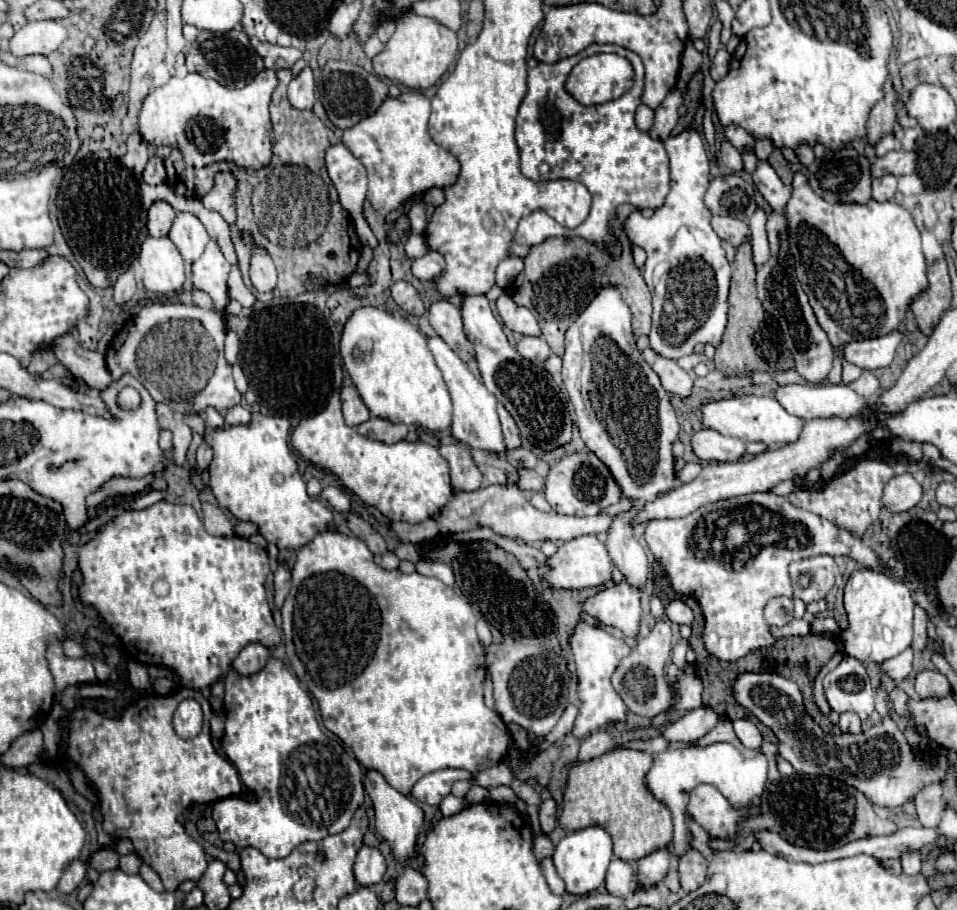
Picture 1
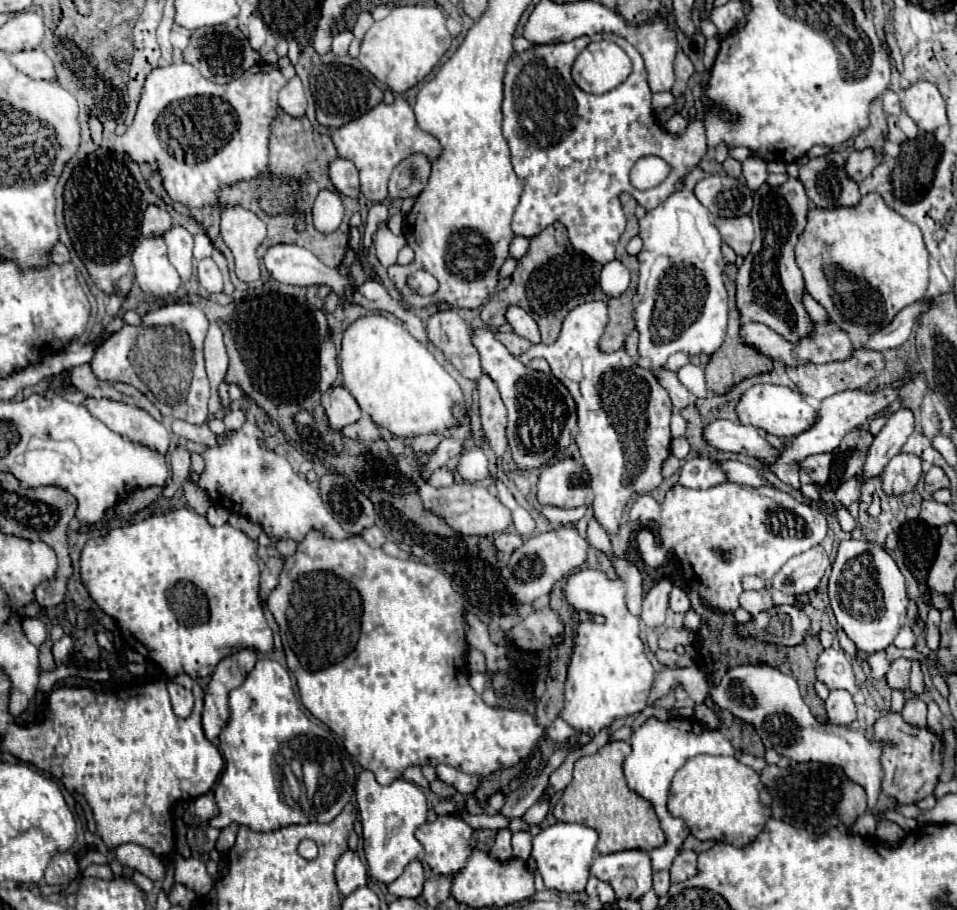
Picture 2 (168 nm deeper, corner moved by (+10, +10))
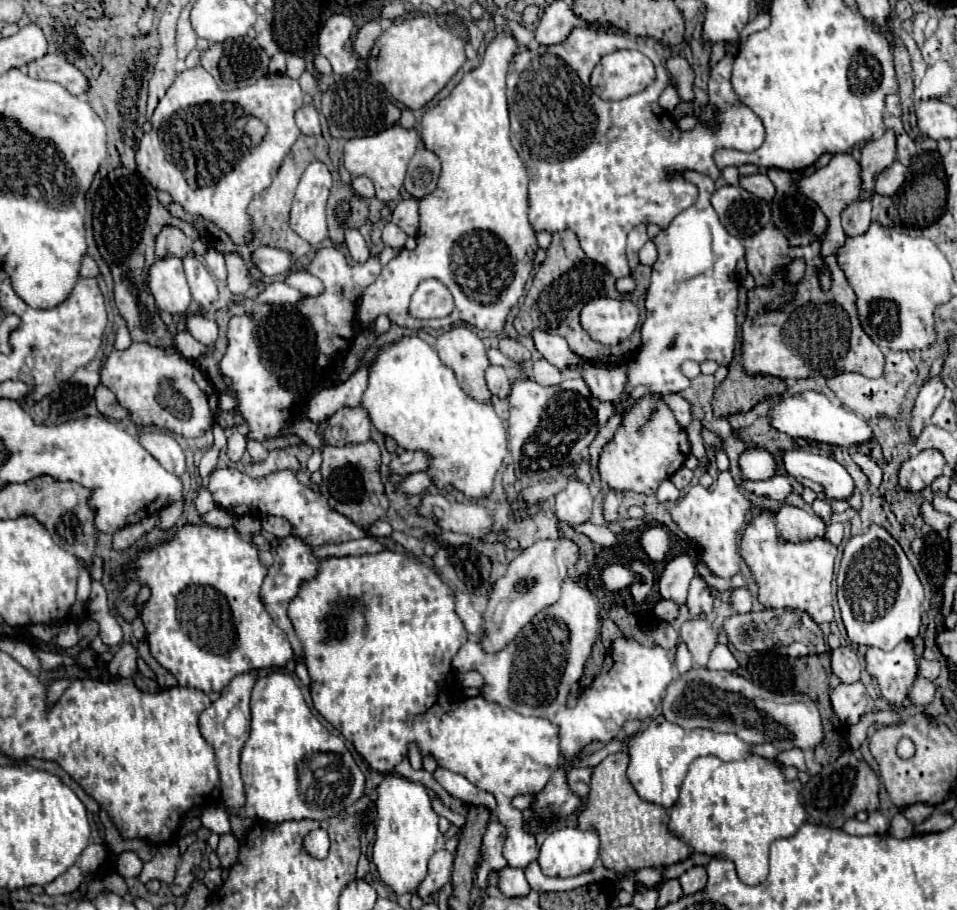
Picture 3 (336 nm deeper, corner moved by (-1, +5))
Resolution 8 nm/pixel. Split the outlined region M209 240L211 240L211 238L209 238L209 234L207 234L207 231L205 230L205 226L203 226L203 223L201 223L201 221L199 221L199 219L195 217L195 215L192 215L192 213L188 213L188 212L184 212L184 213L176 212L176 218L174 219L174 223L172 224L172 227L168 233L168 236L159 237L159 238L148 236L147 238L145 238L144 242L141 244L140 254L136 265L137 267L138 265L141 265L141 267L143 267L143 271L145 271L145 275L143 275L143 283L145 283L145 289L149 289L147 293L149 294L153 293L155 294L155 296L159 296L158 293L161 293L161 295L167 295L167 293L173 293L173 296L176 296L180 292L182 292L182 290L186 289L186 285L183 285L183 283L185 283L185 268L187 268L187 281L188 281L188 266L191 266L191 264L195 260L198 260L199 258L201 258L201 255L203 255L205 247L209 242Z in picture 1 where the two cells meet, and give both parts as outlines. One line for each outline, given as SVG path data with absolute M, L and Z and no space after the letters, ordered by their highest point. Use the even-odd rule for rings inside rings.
M176 212L168 237L179 250L187 266L201 258L207 243L211 240L203 223L188 212Z
M168 236L145 238L136 265L137 267L141 265L145 271L143 283L145 289L149 289L147 291L149 294L159 296L158 293L161 295L173 293L173 296L176 296L186 289L183 283L185 283L185 268L188 281L188 266Z

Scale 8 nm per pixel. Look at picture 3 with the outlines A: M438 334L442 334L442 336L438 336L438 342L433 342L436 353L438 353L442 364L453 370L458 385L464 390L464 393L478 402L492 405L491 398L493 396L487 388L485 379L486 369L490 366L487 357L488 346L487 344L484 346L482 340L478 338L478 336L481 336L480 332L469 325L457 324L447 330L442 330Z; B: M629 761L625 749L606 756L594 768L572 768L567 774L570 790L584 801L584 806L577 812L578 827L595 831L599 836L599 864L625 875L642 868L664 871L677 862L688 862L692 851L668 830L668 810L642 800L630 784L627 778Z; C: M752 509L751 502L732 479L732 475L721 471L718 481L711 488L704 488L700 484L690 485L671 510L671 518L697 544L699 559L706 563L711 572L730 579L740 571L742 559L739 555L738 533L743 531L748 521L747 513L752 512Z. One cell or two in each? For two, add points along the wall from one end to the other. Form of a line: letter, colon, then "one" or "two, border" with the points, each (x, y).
A: one
B: two, border (593, 768), (589, 789), (584, 802)
C: one

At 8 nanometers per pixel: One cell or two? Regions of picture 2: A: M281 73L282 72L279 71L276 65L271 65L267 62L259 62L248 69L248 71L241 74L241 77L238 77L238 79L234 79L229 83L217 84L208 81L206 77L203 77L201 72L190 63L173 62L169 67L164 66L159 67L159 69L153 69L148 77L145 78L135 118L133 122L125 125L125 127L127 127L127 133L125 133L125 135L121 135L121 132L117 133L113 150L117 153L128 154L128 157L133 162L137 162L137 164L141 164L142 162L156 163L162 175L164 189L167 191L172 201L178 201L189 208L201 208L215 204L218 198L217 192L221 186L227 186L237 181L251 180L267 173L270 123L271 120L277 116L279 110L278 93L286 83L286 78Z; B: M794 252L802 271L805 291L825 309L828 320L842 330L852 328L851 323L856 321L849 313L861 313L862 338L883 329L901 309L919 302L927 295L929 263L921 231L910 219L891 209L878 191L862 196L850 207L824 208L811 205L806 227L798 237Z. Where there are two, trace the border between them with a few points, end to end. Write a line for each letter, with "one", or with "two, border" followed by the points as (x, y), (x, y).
A: one
B: one

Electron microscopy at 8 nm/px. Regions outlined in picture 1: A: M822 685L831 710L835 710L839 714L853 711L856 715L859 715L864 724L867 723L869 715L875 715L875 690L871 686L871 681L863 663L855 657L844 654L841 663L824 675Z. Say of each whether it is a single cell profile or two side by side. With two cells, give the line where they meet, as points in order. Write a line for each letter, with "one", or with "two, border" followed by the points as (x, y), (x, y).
A: one

